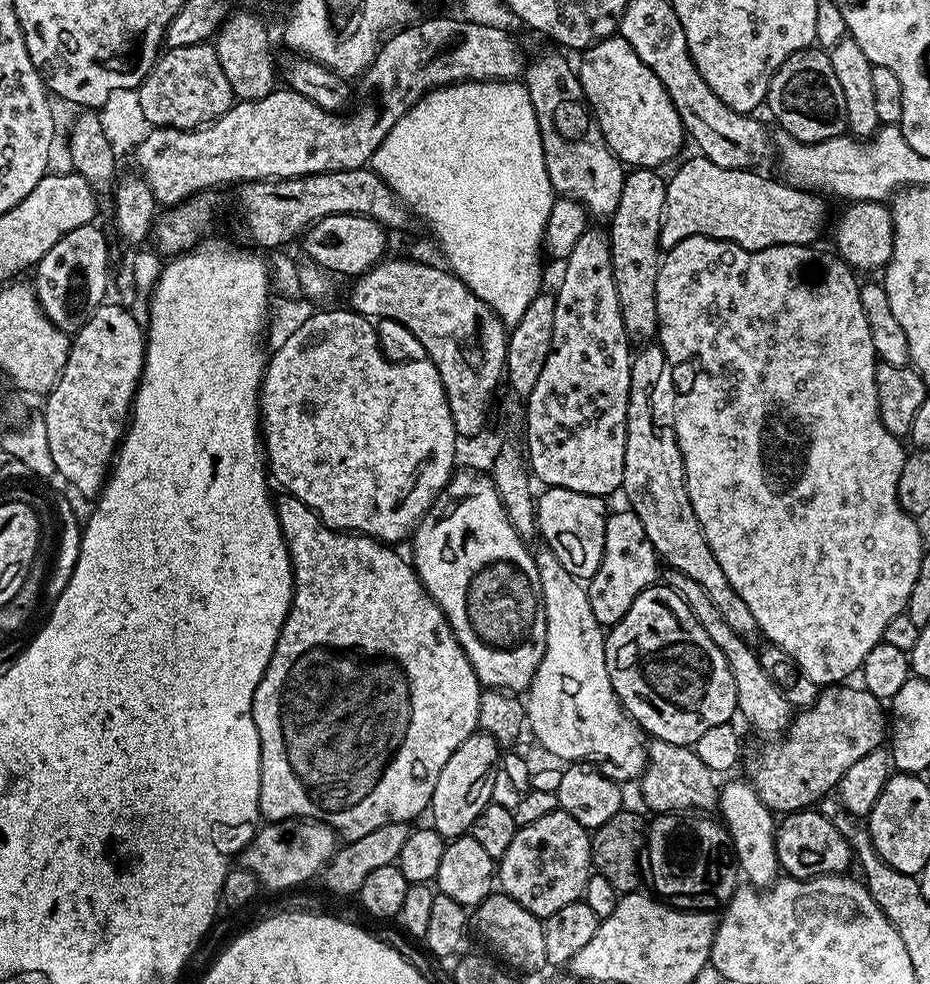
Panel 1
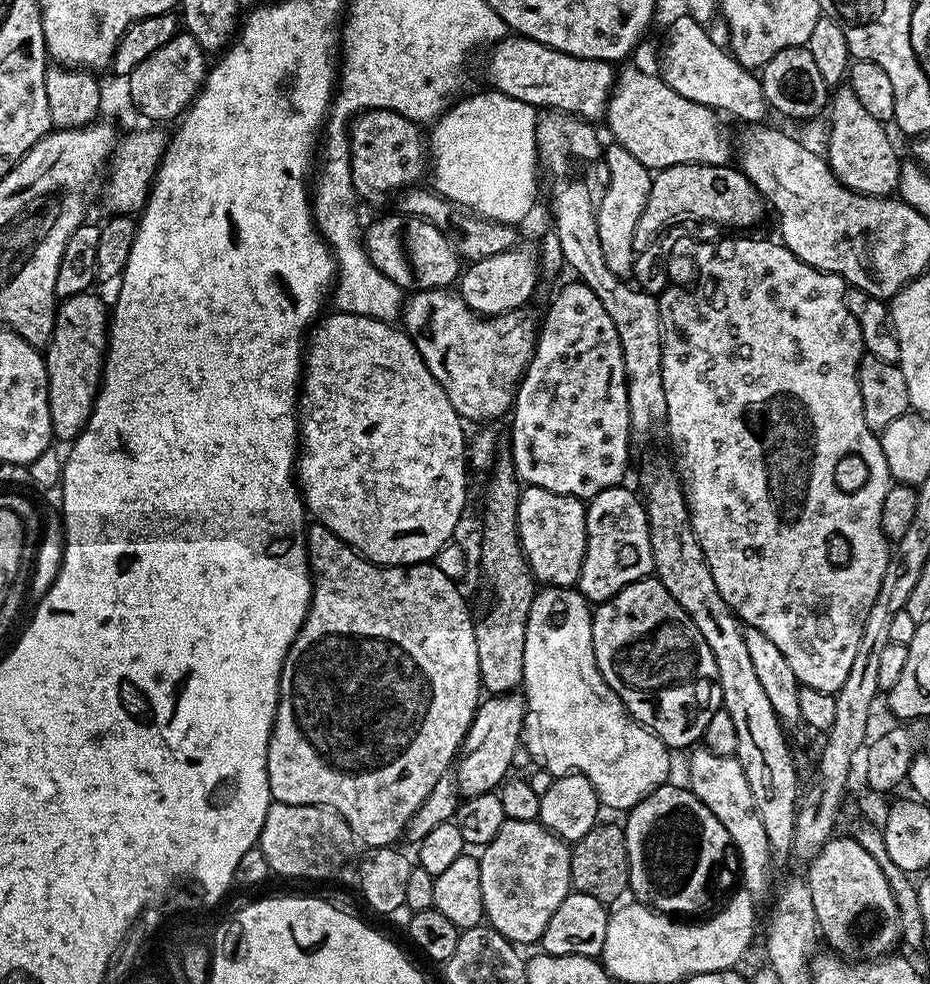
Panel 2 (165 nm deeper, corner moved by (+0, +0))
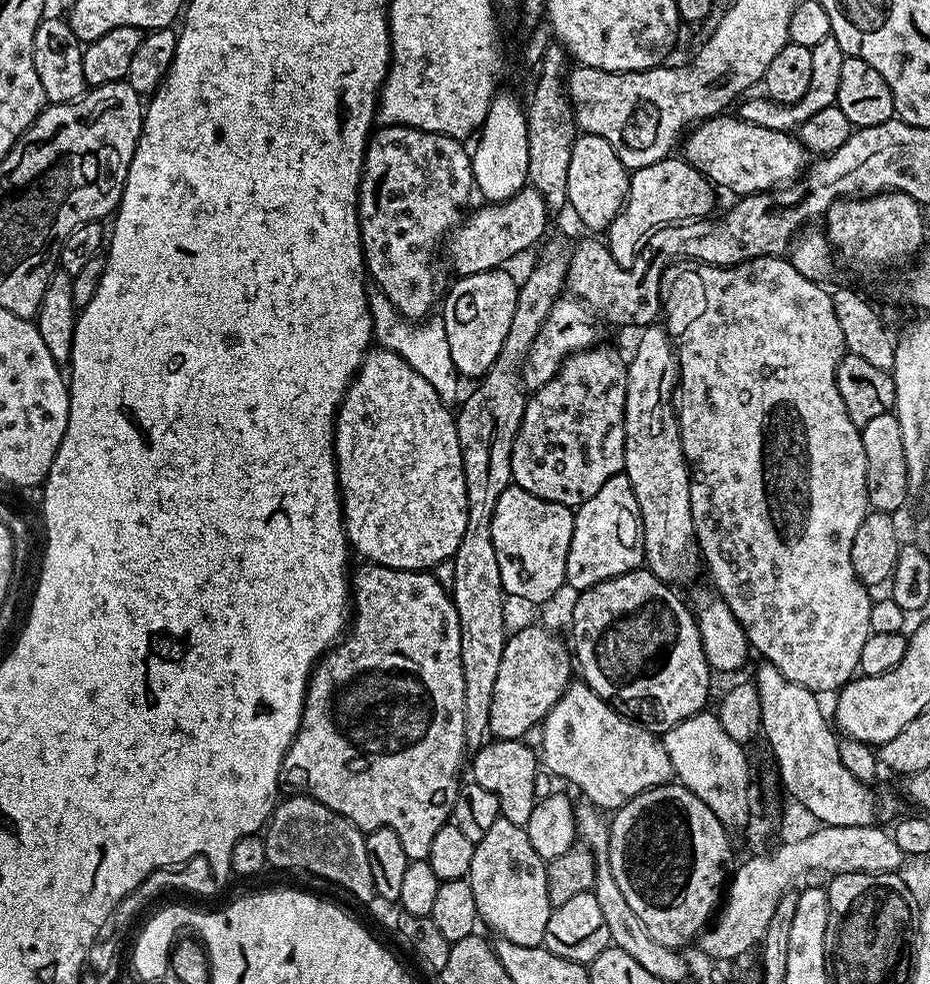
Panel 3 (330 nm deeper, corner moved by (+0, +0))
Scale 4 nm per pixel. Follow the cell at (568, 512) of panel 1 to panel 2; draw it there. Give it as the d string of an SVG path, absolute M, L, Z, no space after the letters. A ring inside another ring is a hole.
M525 487L520 493L517 518L521 548L541 585L570 588L579 585L586 554L586 504L572 496Z

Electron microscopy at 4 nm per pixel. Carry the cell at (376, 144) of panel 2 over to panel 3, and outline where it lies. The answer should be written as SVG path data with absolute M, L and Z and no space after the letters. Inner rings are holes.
M401 124L394 126L380 126L373 131L368 138L368 149L364 155L364 173L360 175L360 193L358 194L358 202L356 203L356 213L358 214L358 222L360 223L360 241L362 242L362 250L364 251L364 267L367 275L370 277L371 283L386 298L390 298L390 302L398 310L398 314L402 314L407 320L419 322L433 311L432 308L437 307L438 296L436 300L436 279L439 278L440 272L436 269L436 247L441 247L442 241L447 237L448 233L460 223L465 215L466 209L469 207L468 195L473 195L474 185L472 182L472 158L469 149L459 140L443 136L442 134L434 134L433 132L423 132L417 128L407 128Z

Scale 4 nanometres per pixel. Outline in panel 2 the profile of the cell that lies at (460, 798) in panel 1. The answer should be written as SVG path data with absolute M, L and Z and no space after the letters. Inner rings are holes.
M519 691L492 694L481 699L454 764L456 785L461 797L496 792L504 784L516 751L521 751L523 734L524 698Z

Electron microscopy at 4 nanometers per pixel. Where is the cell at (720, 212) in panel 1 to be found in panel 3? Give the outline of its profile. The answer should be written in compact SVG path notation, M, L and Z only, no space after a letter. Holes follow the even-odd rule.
M683 158L659 160L654 166L635 169L628 181L624 207L606 229L606 243L614 262L628 268L641 247L640 239L655 233L661 226L707 217L716 204L715 194L712 181Z

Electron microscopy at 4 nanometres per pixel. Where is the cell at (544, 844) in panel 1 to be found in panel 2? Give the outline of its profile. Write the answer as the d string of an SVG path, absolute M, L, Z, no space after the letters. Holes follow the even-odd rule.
M505 819L502 829L479 855L481 889L485 919L494 929L517 946L536 944L546 930L551 915L572 890L570 878L571 847L539 821Z

